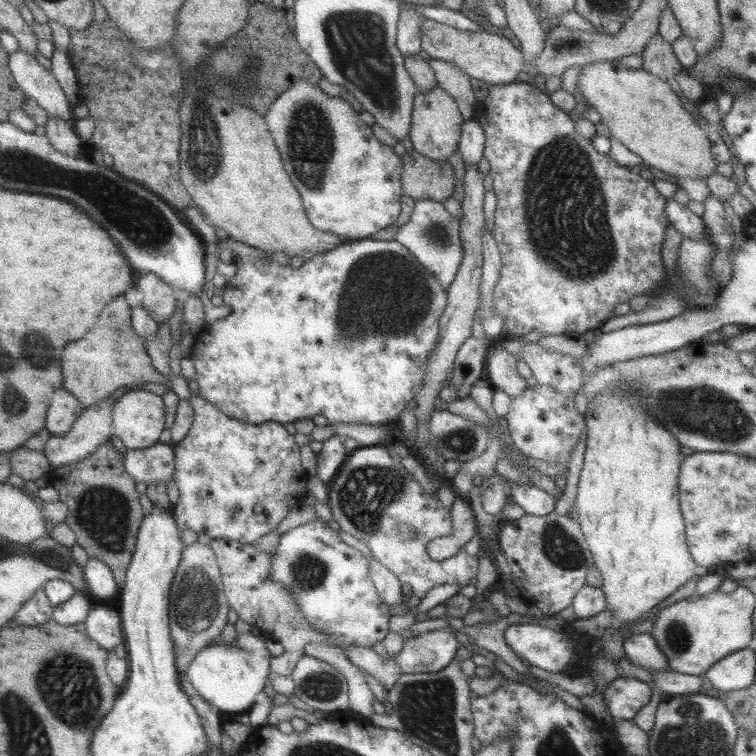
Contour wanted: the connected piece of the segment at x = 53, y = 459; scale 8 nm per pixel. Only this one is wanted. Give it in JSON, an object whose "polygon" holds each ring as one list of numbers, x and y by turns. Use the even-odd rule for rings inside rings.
{"polygon":[[107,396,99,404,84,408,77,420,71,424,72,428,65,435,51,435,43,443,43,450,41,451,45,454,47,462,49,462,48,473,52,469,63,466,63,464,79,462,79,460,91,454,97,448,97,445,109,442,109,438,114,432,112,428,112,406,111,396]]}

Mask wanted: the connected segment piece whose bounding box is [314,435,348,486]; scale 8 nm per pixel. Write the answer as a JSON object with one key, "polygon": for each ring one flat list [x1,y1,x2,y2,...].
{"polygon":[[331,436,322,441,322,447,316,454,316,473,326,486,339,472,340,466,344,463,348,452,343,446,343,441,338,436]]}

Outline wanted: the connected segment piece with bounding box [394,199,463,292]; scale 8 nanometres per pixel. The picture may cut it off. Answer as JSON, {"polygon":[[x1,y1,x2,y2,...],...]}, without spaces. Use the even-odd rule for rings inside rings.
{"polygon":[[417,199,414,200,409,219,398,227,394,236,394,239,401,246,405,246,427,272,435,276,435,281,445,292,456,278,459,262,463,258,463,247,461,247,461,239,459,239,459,223,457,218,453,218,445,210,442,201]]}

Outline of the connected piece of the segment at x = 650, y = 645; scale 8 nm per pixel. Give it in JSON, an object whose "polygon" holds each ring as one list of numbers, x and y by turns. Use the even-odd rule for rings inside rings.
{"polygon":[[633,634,623,642,626,657,635,666,649,671,669,671,666,658,649,634]]}

